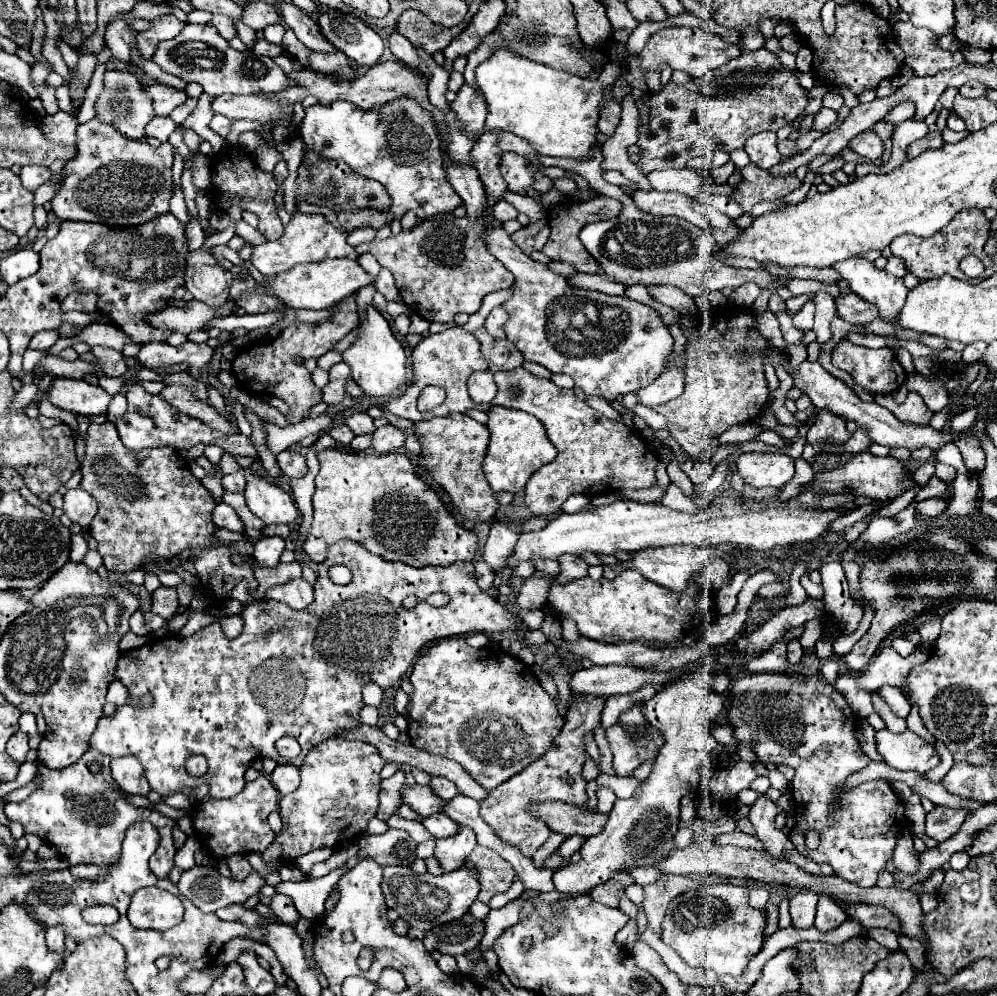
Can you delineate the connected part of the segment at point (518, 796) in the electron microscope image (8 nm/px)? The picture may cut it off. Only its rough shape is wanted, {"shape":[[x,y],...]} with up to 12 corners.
{"shape":[[580,696],[552,748],[488,792],[480,816],[526,858],[552,830],[528,808],[588,810],[584,738],[604,698]]}

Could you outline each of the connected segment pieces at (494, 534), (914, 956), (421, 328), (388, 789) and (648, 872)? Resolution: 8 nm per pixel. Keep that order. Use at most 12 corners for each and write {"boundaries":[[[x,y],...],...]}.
{"boundaries":[[[522,518],[496,522],[484,546],[492,572],[508,566]],[[900,936],[904,948],[912,966],[924,970],[926,948],[918,940]],[[418,314],[411,316],[409,334],[428,331],[430,322]],[[404,772],[382,780],[376,818],[388,820],[402,804]],[[635,867],[627,873],[641,886],[664,877],[652,867]]]}

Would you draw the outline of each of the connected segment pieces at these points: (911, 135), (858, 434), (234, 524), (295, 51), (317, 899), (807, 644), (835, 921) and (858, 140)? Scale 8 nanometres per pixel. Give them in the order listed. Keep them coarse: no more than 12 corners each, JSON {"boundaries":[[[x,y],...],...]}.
{"boundaries":[[[906,120],[892,134],[884,166],[856,166],[858,176],[890,174],[908,162],[908,146],[928,134],[924,122]],[[856,428],[848,442],[840,444],[842,454],[860,454],[872,446],[868,434]],[[220,502],[212,512],[216,528],[242,532],[244,524],[232,506]],[[292,28],[286,30],[280,44],[290,56],[308,68],[310,50],[296,38]],[[344,870],[318,880],[280,882],[304,918],[324,916],[324,902]],[[824,615],[804,625],[799,640],[805,653],[816,653],[823,634]],[[830,898],[818,900],[816,928],[836,930],[846,922],[844,910]],[[868,130],[852,138],[850,148],[870,160],[880,158],[884,142]]]}

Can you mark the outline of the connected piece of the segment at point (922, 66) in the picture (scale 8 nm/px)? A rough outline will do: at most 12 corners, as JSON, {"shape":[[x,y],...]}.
{"shape":[[896,22],[906,64],[934,76],[966,64],[960,52],[938,48],[939,36],[910,22]]}

